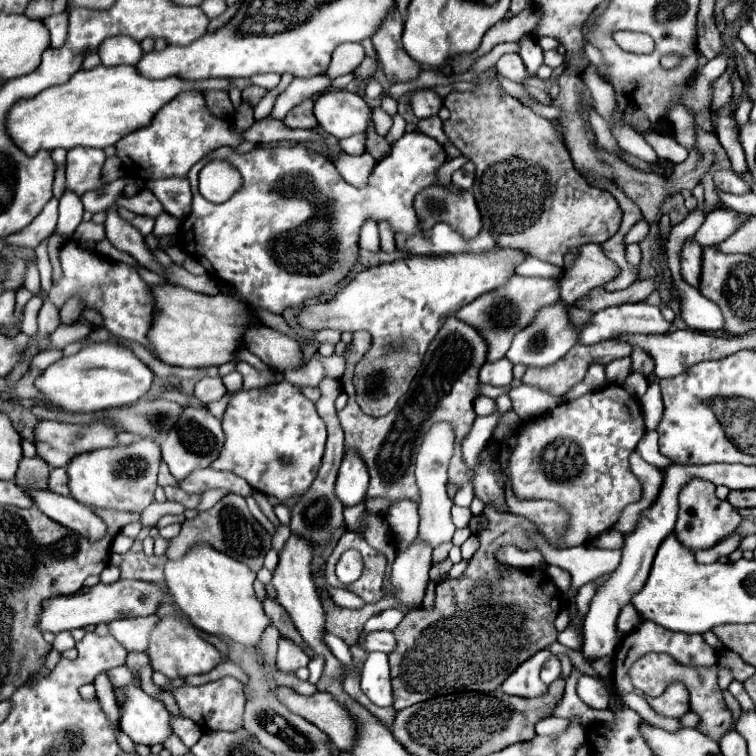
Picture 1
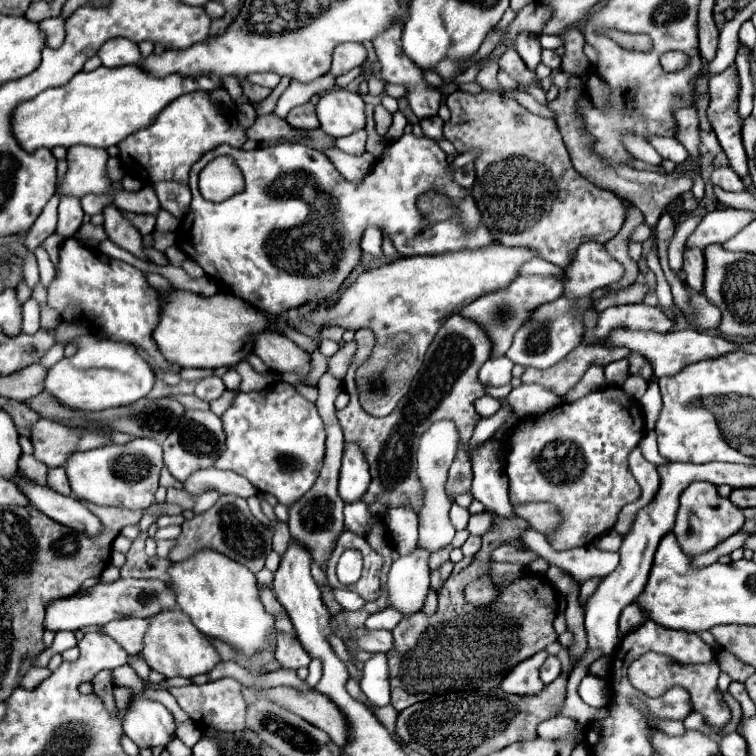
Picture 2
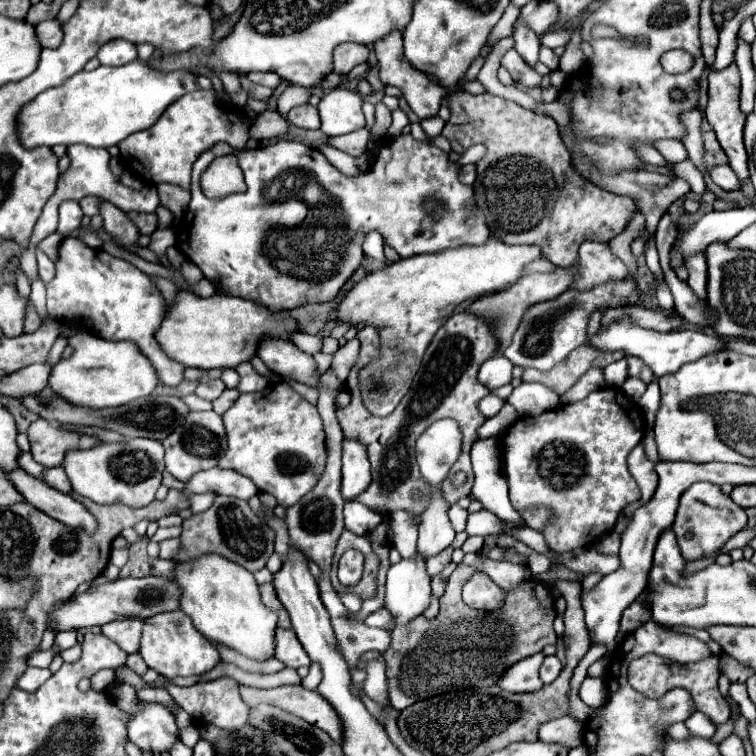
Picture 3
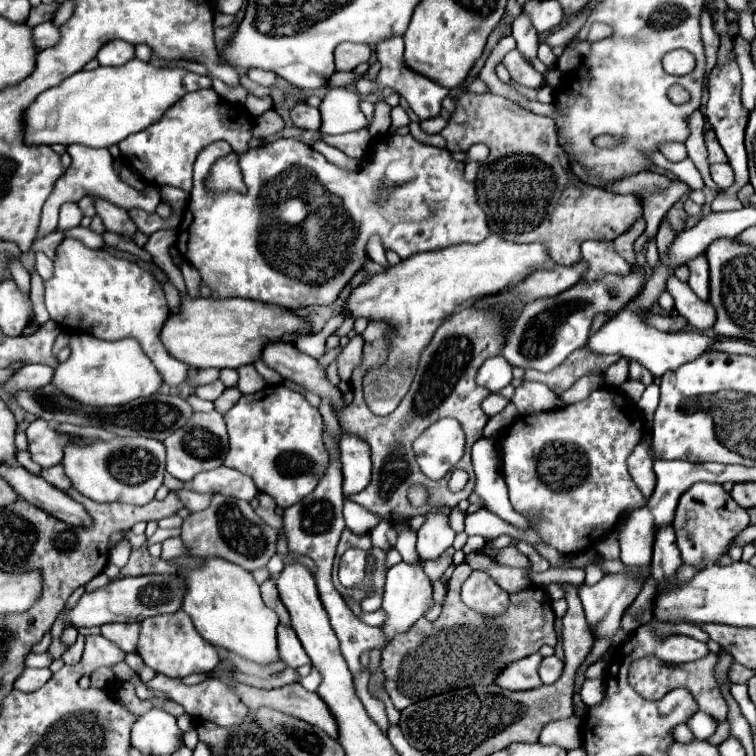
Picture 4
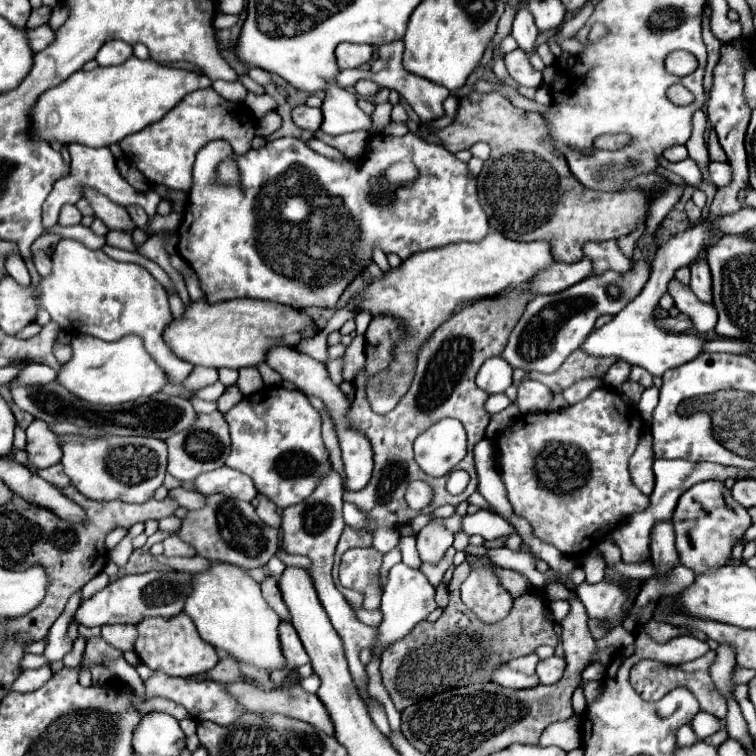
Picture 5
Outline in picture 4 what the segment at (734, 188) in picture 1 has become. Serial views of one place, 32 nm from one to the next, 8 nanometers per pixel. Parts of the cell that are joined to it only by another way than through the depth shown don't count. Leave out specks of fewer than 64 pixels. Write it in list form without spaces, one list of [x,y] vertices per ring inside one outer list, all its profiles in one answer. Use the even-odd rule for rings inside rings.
[[[712,164],[712,166],[710,166],[710,174],[712,174],[712,180],[714,180],[722,190],[734,186],[734,182],[736,182],[734,172],[732,172],[732,168],[730,168],[728,164]]]

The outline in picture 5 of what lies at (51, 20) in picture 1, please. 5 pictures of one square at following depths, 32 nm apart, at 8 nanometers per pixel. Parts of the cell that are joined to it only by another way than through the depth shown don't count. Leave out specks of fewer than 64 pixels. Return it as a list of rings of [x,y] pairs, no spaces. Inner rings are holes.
[[[42,24],[34,30],[30,30],[28,38],[30,38],[30,48],[34,48],[34,52],[40,52],[56,40],[56,30],[50,28],[50,24]]]

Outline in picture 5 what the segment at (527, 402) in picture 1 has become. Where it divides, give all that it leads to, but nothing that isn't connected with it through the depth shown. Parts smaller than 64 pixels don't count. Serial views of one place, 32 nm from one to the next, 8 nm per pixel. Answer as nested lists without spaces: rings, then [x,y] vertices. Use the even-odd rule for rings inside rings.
[[[524,378],[522,384],[518,386],[518,396],[514,404],[520,408],[520,414],[532,414],[548,410],[552,398],[554,394],[544,384]]]

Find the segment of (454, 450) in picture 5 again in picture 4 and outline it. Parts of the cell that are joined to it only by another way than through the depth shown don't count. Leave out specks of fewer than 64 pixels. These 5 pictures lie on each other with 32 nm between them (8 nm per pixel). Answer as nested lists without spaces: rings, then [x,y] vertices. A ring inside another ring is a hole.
[[[453,418],[434,422],[414,442],[420,470],[430,480],[442,480],[464,454],[464,432]]]

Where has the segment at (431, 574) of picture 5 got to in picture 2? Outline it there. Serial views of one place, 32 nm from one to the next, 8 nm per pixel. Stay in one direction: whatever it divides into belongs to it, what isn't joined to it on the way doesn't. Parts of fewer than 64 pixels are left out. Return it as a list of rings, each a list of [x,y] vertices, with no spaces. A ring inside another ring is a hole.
[[[448,544],[446,548],[440,548],[440,550],[436,550],[436,552],[430,556],[430,570],[438,568],[442,562],[446,562],[446,560],[448,560],[448,554],[450,554],[450,550],[452,549],[453,546]]]

